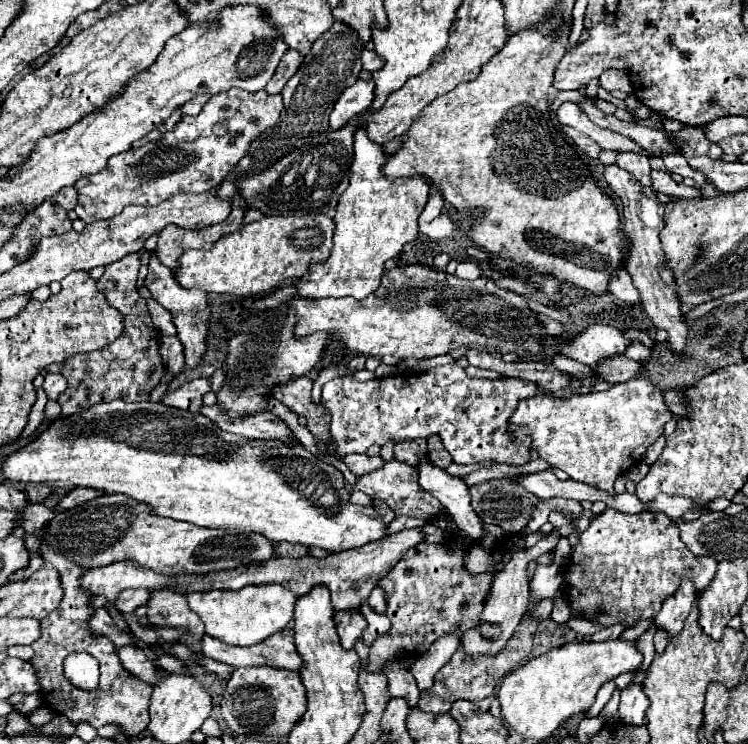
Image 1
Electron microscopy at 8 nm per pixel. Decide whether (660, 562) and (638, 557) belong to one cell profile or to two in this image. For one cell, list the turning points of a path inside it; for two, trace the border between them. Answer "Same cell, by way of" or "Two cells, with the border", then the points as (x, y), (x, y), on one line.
Same cell, by way of (646, 569)

